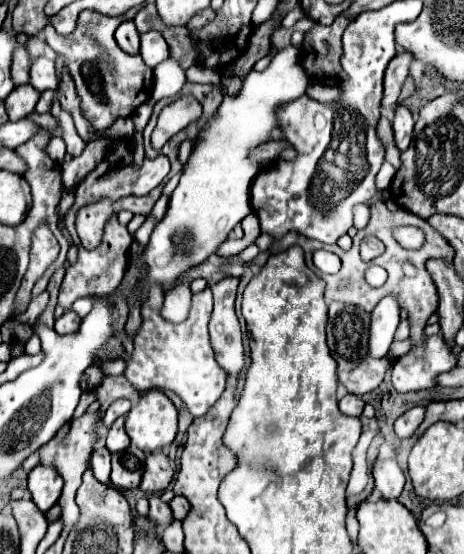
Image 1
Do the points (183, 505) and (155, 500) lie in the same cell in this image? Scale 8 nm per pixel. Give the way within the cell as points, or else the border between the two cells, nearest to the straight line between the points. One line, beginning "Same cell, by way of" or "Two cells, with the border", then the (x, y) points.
Two cells, with the border (169, 503), (172, 511), (172, 521)

